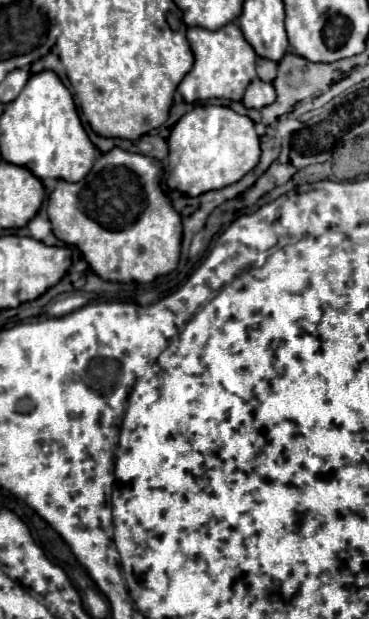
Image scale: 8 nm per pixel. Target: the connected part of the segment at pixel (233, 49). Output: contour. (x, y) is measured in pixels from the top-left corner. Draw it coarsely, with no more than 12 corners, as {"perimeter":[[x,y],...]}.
{"perimeter":[[236,24],[188,28],[186,102],[242,100],[256,52]]}

